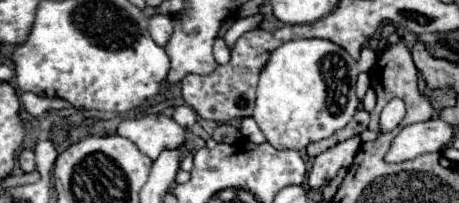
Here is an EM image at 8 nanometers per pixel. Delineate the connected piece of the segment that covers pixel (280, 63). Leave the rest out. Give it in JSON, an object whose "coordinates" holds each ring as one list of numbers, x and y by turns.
{"coordinates":[[325,39,287,41,277,47,259,75,253,119,275,149,301,151,313,141,343,129,359,109,355,83,359,63,339,45]]}

